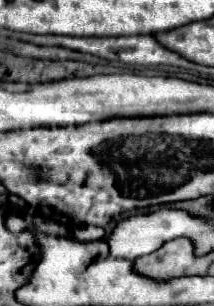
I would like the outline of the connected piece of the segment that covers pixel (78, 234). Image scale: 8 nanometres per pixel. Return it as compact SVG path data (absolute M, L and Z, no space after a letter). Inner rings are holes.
M83 226L83 228L77 228L73 234L81 242L91 242L91 240L101 240L105 230L99 226Z

